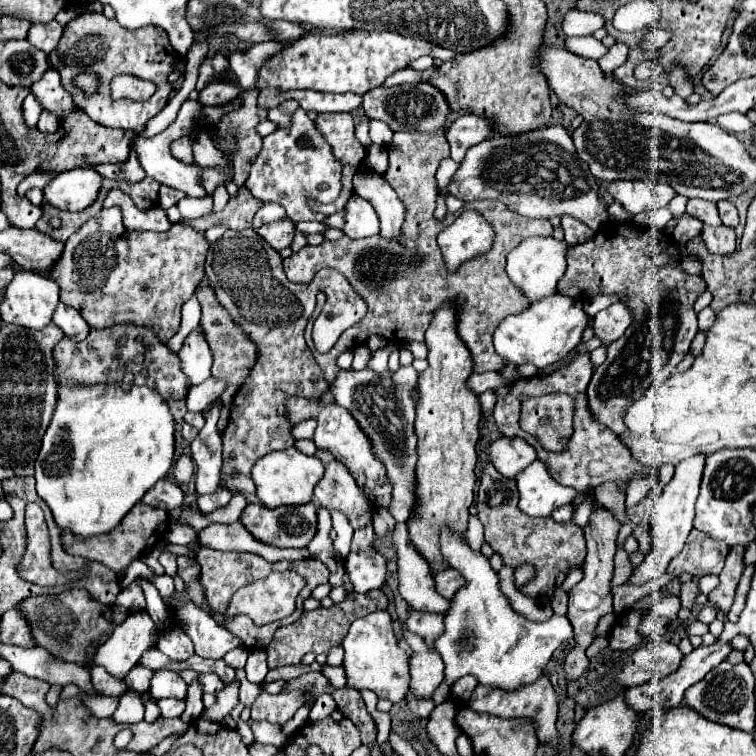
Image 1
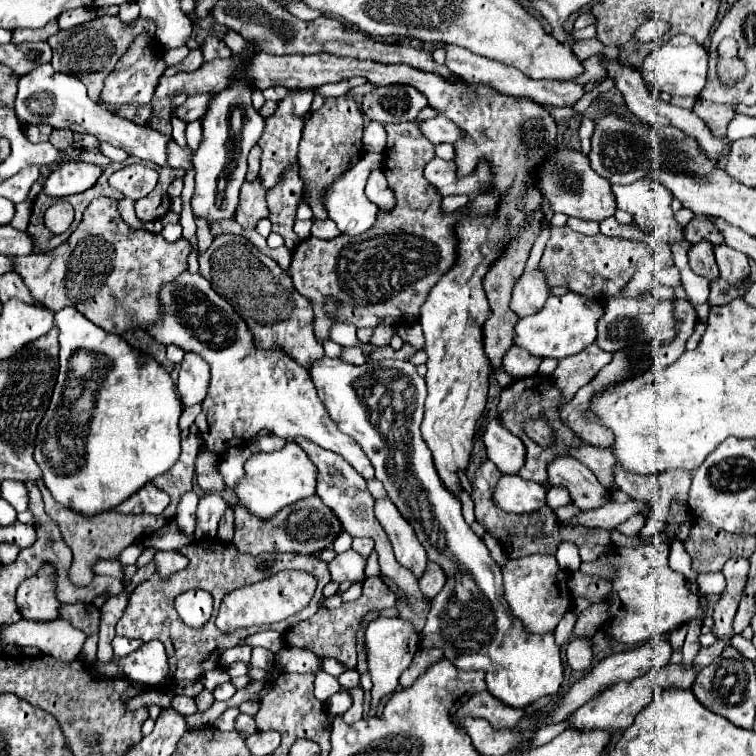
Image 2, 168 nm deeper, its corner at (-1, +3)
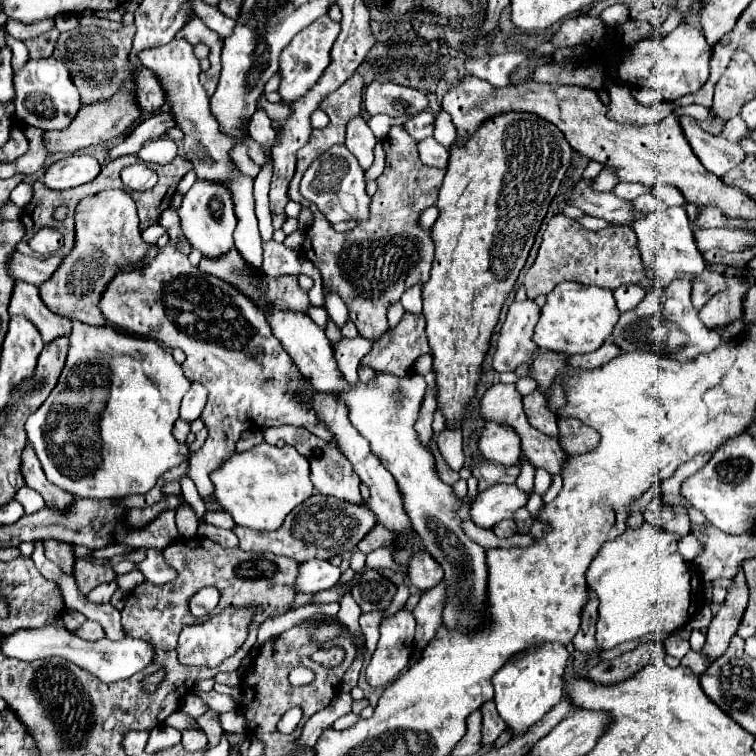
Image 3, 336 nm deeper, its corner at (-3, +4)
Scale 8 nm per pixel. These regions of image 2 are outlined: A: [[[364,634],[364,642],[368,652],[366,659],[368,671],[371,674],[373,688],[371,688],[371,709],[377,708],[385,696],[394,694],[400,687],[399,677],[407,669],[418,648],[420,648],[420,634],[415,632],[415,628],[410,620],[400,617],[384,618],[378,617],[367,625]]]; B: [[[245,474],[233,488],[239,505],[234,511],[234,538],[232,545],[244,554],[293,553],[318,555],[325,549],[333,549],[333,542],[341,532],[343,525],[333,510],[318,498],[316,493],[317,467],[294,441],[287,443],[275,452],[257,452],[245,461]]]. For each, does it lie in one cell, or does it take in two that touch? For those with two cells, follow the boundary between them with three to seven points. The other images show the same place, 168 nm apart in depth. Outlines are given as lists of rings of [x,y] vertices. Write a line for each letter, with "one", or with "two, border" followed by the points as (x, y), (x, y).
A: one
B: two, border (316, 493), (285, 505), (266, 520), (260, 519), (242, 505), (239, 505)

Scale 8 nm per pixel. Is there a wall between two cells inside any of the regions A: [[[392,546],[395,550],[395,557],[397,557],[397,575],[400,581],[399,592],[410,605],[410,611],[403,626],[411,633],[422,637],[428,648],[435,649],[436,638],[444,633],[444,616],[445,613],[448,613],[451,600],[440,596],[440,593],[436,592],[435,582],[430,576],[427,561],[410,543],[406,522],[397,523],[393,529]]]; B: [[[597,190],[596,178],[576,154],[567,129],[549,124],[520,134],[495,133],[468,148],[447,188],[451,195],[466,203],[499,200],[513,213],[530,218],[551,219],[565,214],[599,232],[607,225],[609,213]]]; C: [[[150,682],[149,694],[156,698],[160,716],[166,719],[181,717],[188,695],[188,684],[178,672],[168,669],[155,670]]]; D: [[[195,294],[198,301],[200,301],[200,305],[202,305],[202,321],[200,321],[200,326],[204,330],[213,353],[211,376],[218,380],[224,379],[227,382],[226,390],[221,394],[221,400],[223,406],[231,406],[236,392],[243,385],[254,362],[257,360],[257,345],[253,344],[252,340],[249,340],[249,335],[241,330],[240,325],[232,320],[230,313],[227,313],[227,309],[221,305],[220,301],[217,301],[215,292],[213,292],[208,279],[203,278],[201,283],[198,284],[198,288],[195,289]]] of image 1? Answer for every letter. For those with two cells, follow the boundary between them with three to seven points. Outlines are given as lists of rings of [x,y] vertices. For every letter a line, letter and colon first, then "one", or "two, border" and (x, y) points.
A: two, border (410, 609), (437, 612), (443, 616)
B: one
C: two, border (157, 700), (159, 698), (175, 697), (183, 701)
D: one

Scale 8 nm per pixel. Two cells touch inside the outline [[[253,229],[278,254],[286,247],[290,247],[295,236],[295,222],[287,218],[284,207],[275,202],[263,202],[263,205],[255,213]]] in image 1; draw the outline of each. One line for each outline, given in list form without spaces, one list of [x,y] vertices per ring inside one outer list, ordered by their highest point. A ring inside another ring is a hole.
[[[263,202],[263,205],[255,213],[253,229],[271,222],[277,222],[277,220],[286,220],[286,218],[287,214],[282,205],[275,202]]]
[[[286,218],[286,220],[277,220],[277,222],[261,225],[255,230],[279,254],[286,247],[290,247],[295,236],[295,222]]]

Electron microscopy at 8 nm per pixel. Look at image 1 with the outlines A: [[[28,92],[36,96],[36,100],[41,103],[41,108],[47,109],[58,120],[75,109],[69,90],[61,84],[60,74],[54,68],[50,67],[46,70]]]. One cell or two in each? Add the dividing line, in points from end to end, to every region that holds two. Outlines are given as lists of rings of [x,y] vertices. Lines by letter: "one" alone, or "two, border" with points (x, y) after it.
A: one

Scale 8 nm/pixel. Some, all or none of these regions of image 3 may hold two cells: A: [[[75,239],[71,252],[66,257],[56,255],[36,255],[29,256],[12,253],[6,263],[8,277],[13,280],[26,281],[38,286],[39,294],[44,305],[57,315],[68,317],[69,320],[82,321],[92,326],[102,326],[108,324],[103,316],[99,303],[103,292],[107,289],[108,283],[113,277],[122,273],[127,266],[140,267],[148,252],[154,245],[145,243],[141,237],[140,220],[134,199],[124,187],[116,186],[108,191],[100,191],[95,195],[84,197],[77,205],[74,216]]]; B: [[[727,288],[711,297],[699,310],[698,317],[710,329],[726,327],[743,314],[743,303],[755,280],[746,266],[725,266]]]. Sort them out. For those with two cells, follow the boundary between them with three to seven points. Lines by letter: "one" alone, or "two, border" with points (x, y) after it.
A: two, border (62, 258), (52, 273), (37, 285)
B: one

